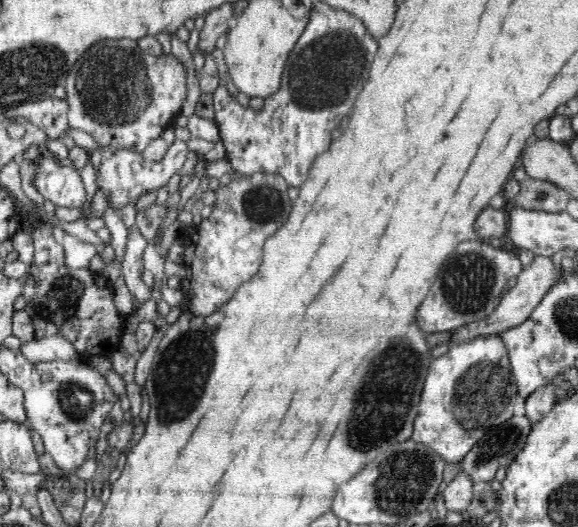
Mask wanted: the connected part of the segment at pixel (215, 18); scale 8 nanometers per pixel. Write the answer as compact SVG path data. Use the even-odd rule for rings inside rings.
M226 3L206 12L205 22L199 34L198 49L204 53L212 53L216 40L229 30L233 24L232 3Z

